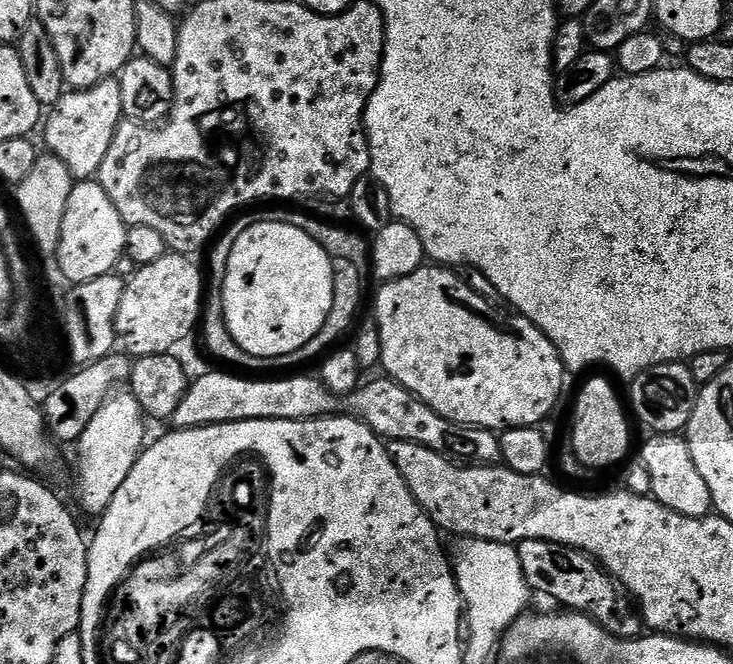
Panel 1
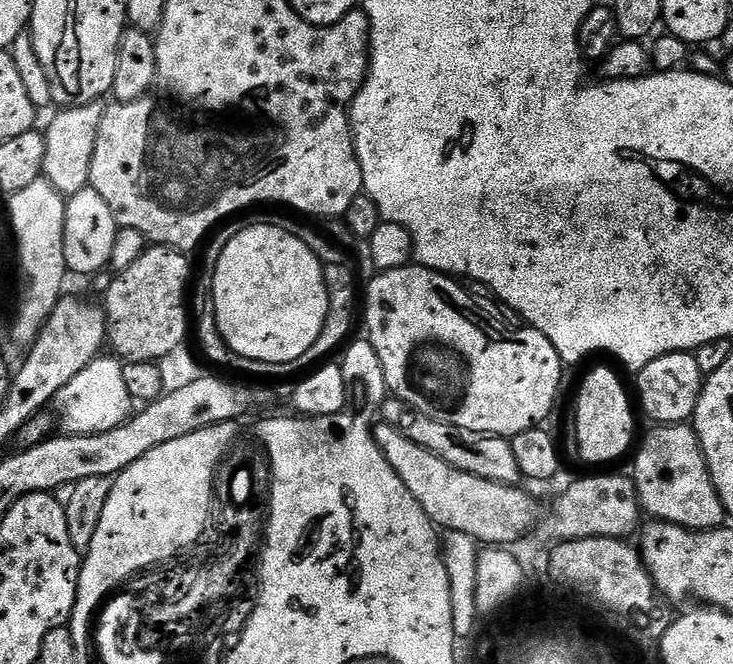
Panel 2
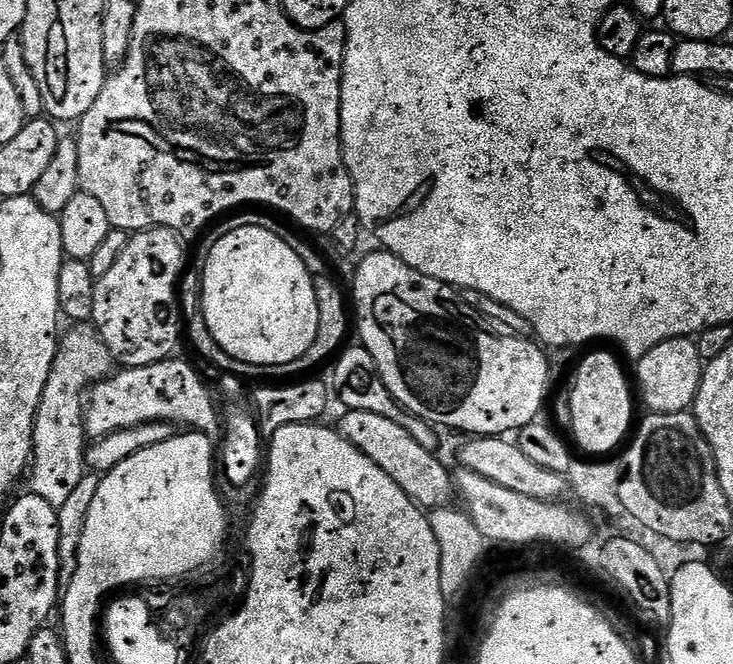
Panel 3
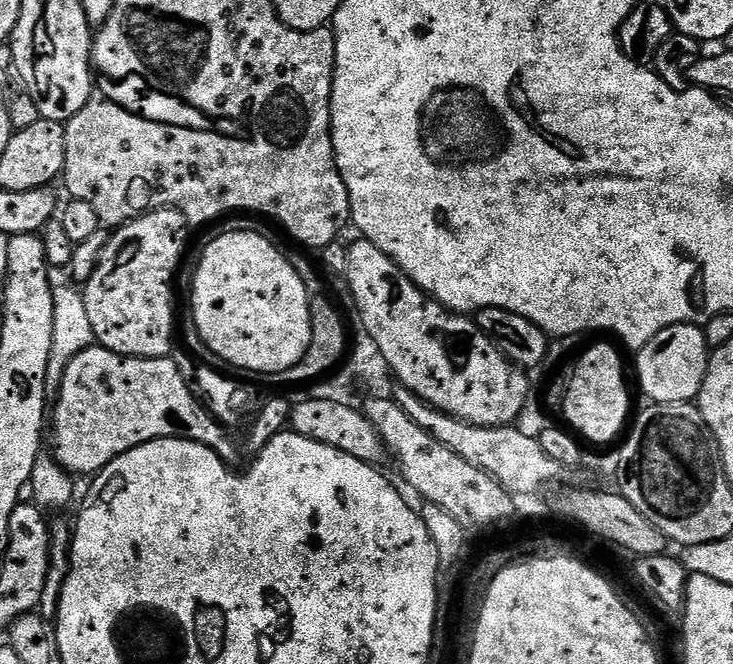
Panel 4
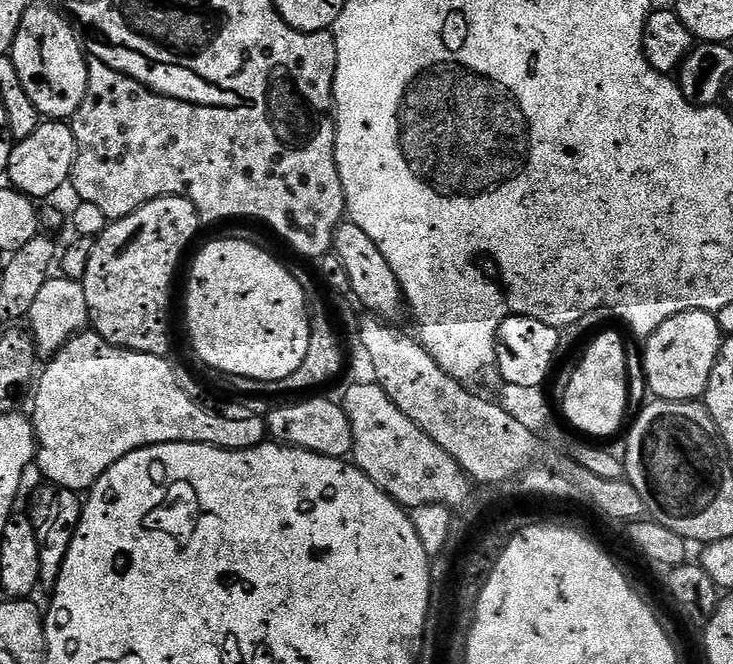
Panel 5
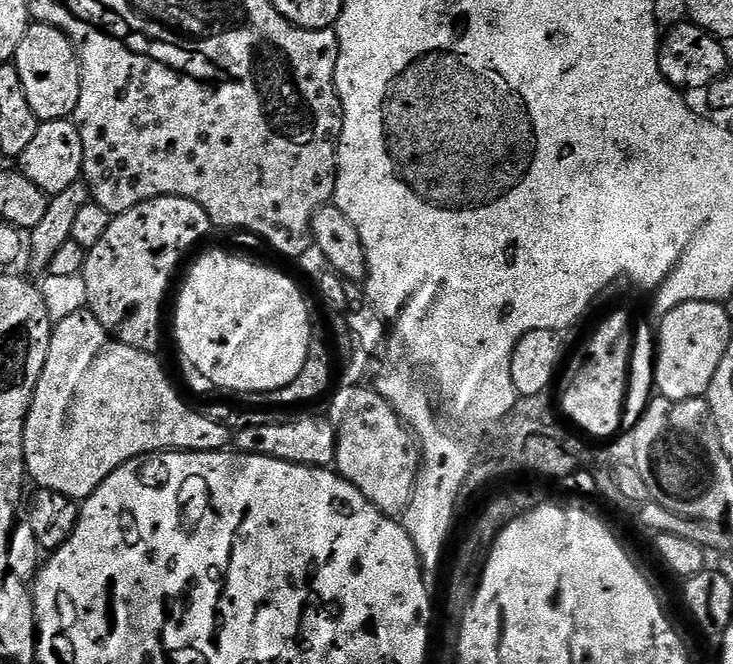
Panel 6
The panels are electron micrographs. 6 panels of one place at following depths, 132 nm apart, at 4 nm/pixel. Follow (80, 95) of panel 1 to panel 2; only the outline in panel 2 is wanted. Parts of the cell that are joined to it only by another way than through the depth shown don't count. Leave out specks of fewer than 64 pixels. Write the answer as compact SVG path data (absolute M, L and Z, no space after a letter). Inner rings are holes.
M73 104L59 109L60 112L48 128L43 129L44 141L46 142L46 162L44 163L43 179L54 186L60 195L67 198L78 194L78 190L89 187L90 158L94 158L94 146L98 142L98 126L102 126L102 114L105 105Z

